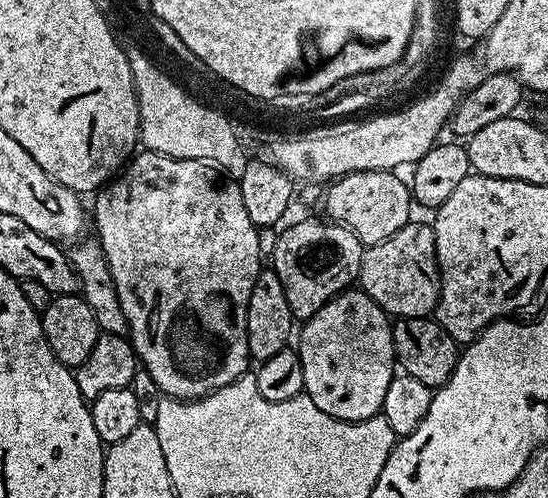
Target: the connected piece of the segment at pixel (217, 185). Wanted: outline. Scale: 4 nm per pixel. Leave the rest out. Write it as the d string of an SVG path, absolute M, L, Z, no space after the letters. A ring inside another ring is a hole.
M144 150L133 155L127 167L99 189L94 199L97 232L95 235L98 237L100 249L104 251L110 274L118 290L118 300L128 323L126 335L132 341L132 348L143 371L148 372L150 378L154 378L161 393L173 400L201 400L204 396L222 390L222 386L230 386L239 376L245 375L249 371L248 364L250 365L246 342L246 310L250 302L250 290L254 290L254 278L258 278L262 271L262 257L258 248L257 226L250 222L250 214L246 214L246 202L242 202L239 183L211 163L202 160L179 160L166 154Z

